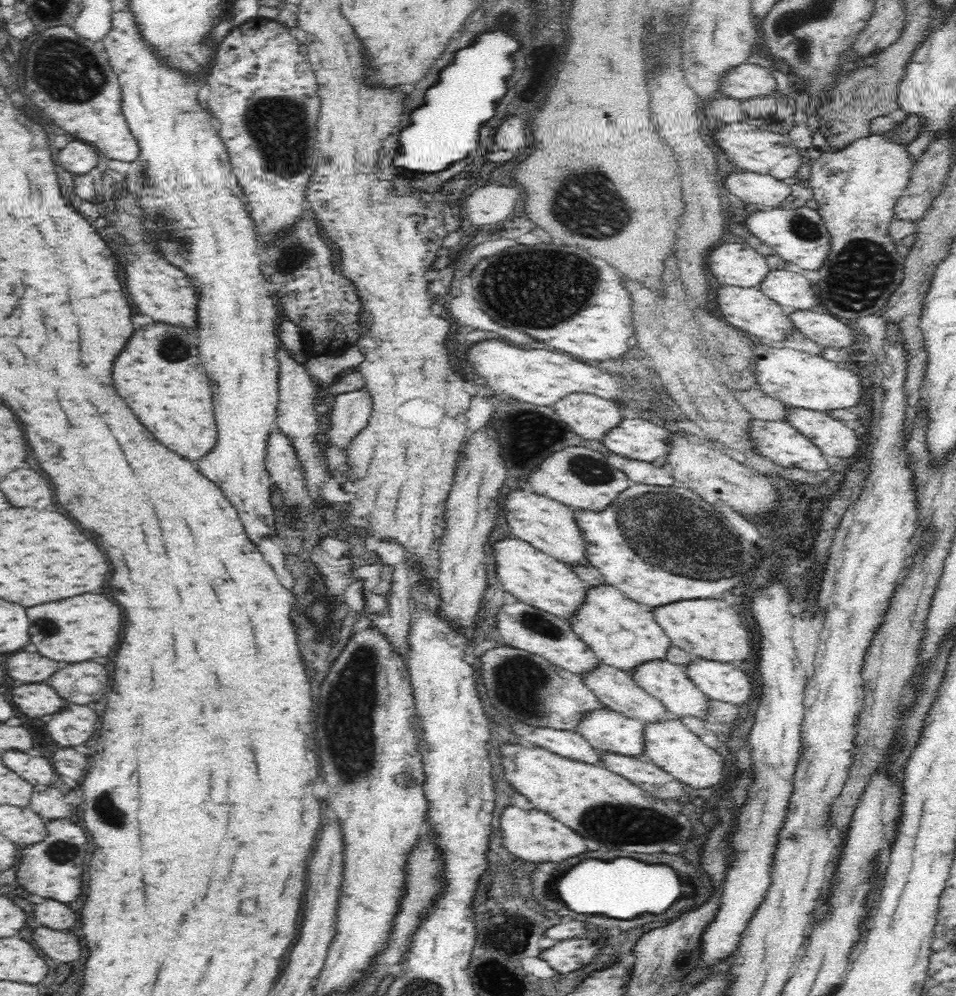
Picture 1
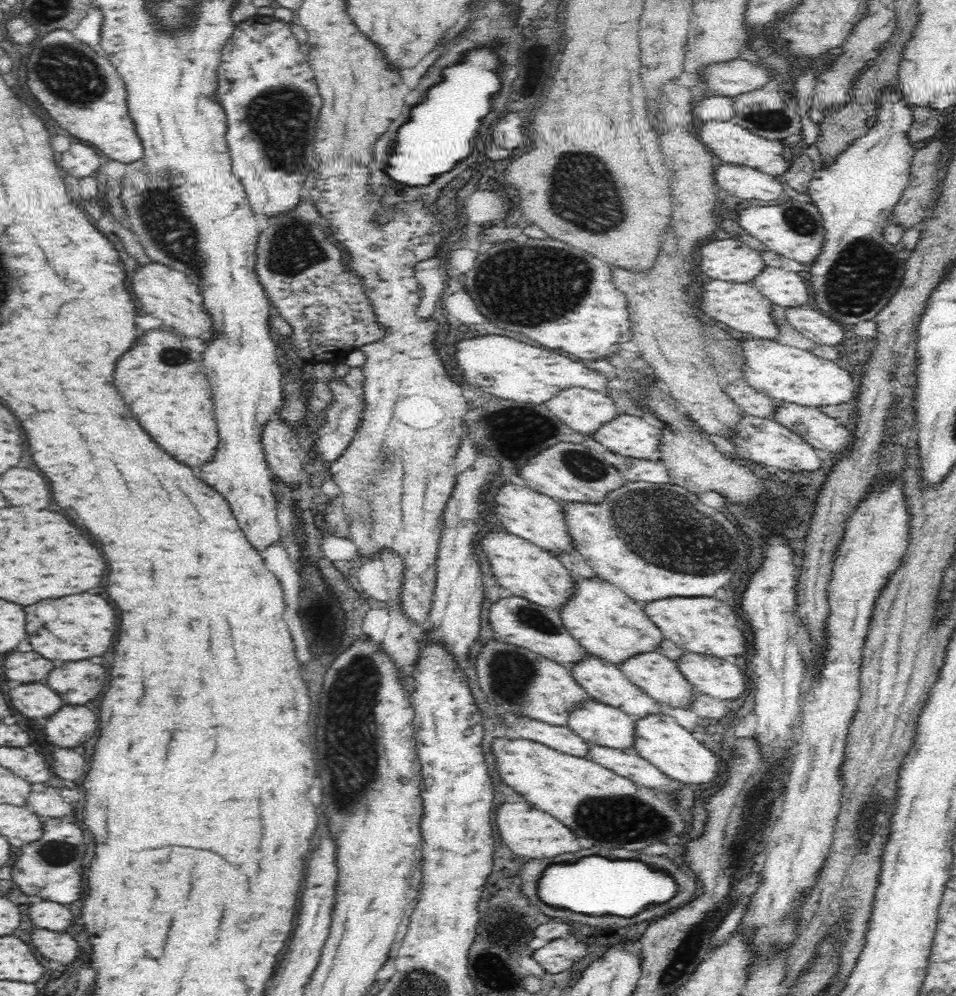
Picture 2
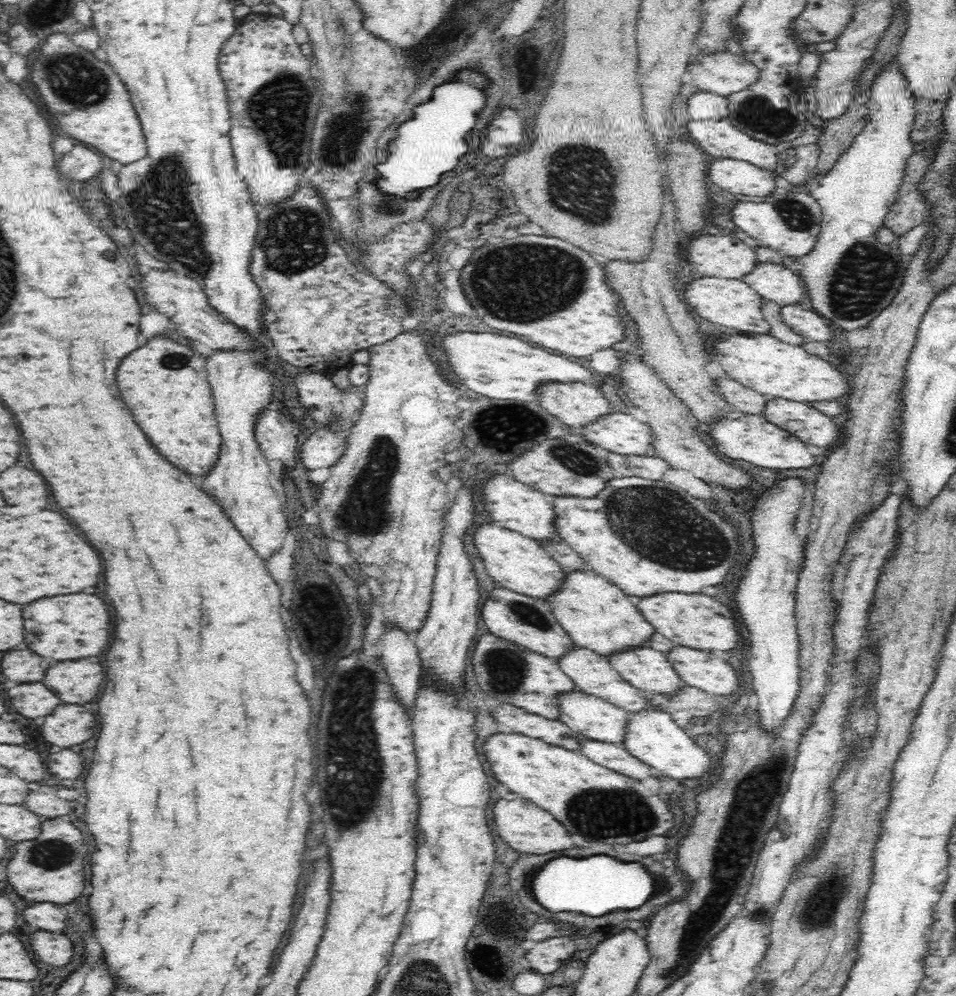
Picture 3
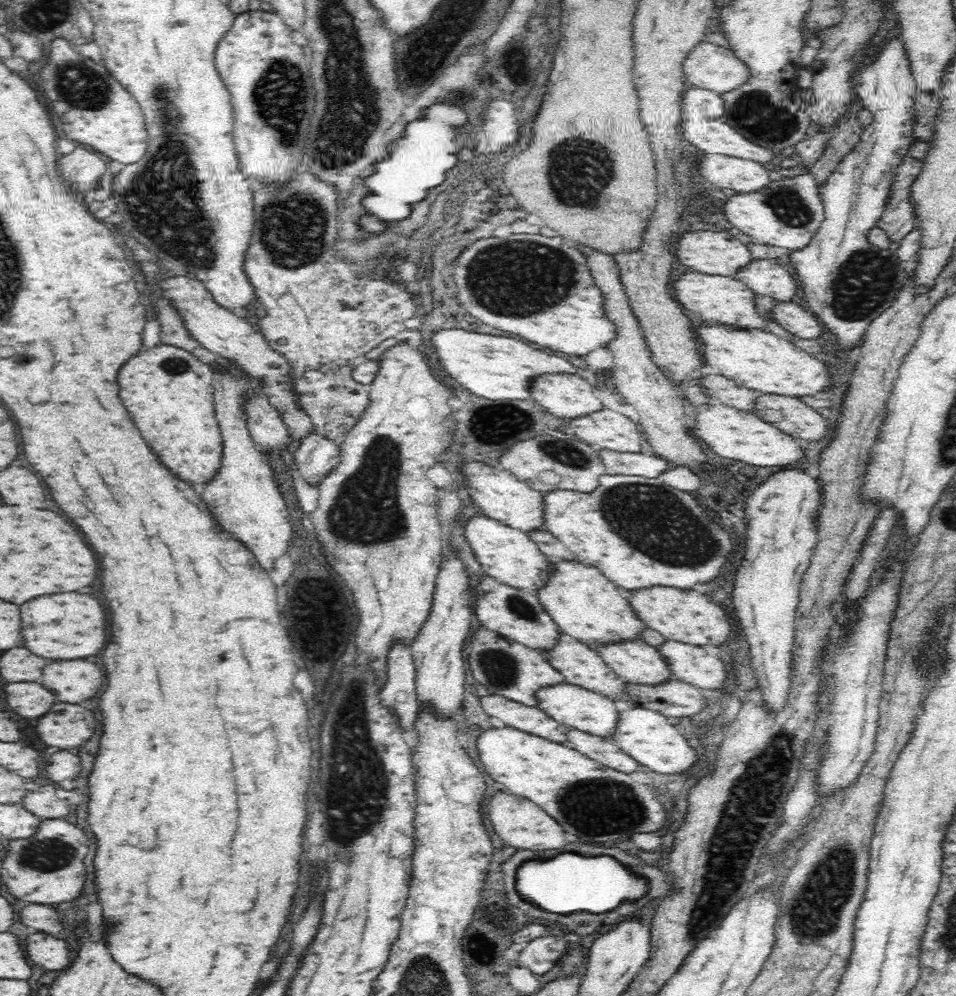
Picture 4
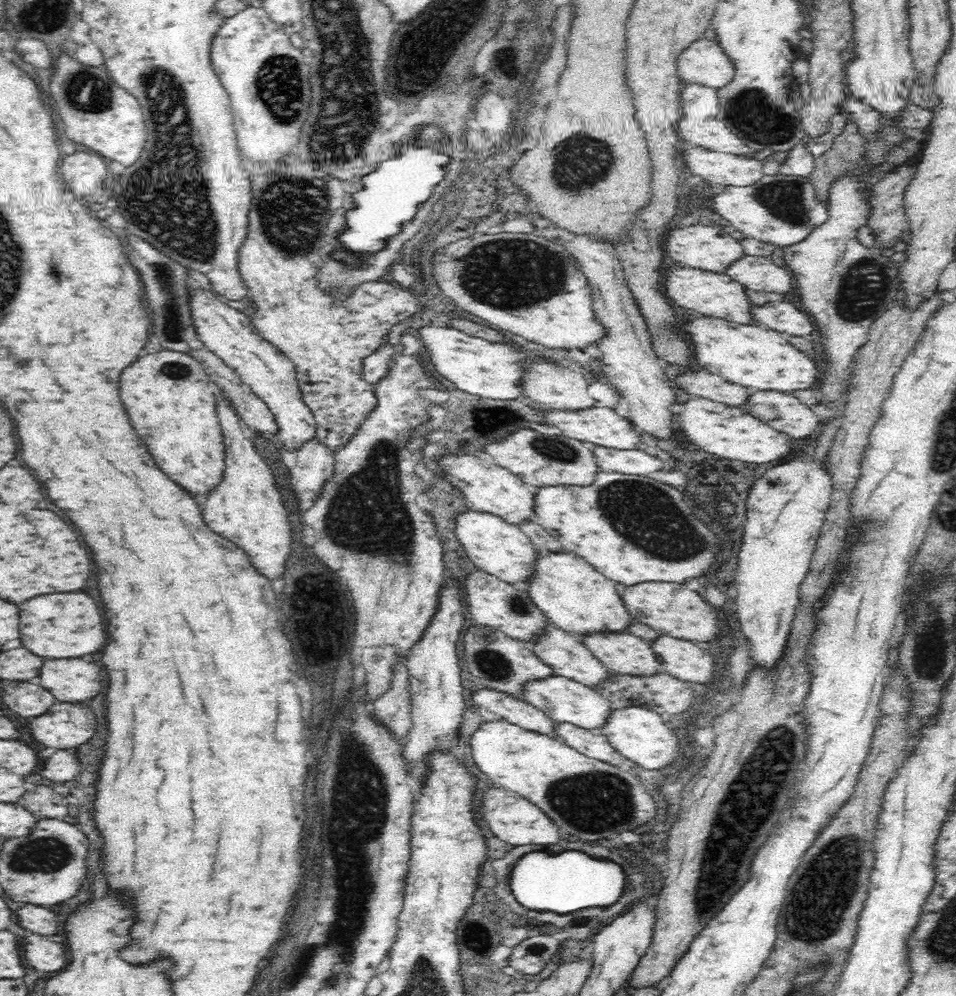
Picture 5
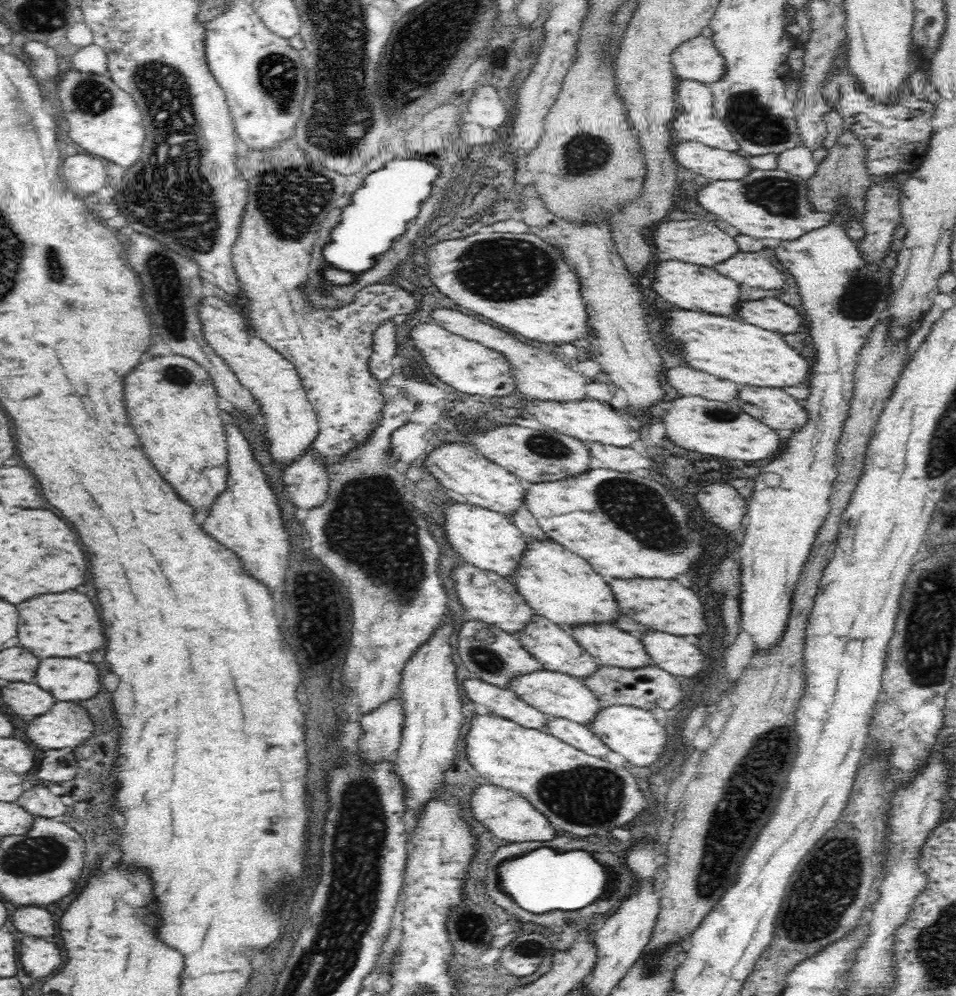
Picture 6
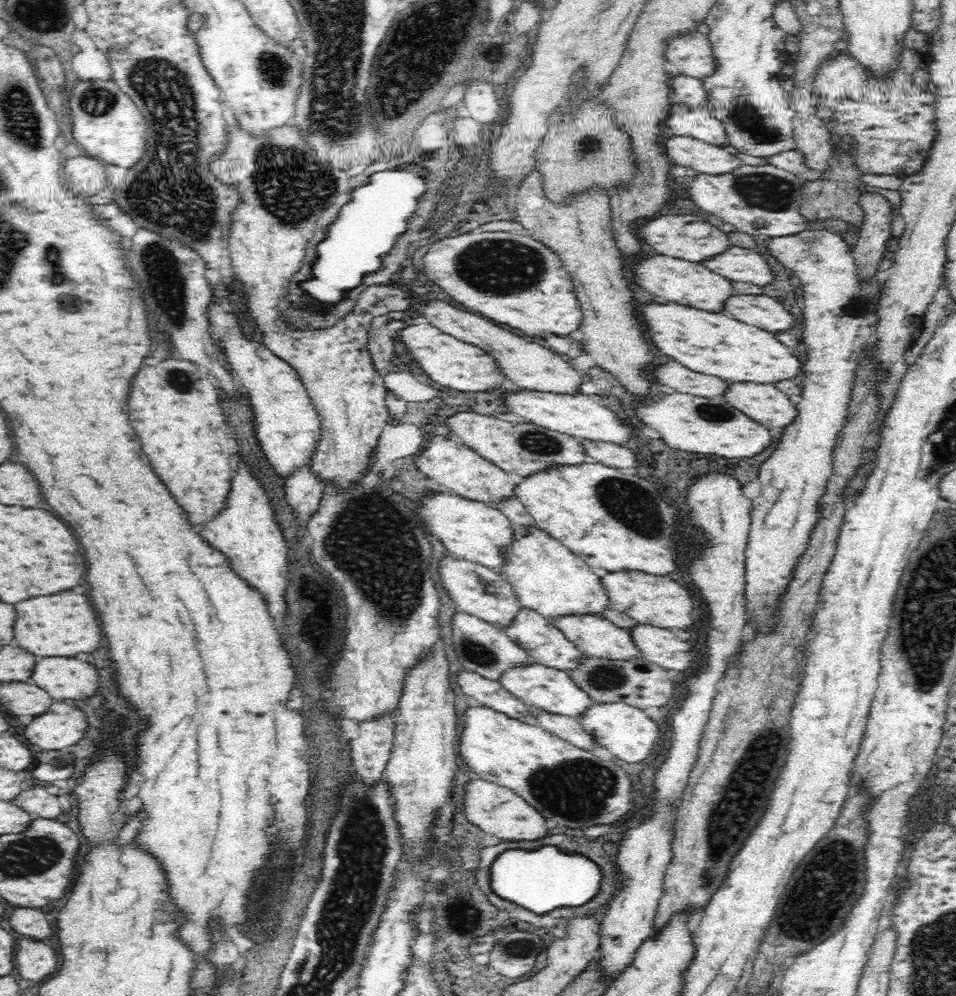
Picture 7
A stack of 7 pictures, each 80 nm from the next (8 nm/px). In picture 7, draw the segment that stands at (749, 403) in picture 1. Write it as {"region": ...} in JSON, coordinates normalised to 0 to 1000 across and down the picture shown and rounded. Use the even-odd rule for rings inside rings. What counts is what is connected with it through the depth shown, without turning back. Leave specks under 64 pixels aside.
{"region":[[[707,361],[690,365],[684,371],[687,384],[703,390],[706,395],[747,400],[763,394],[764,384],[747,377],[722,371]]]}

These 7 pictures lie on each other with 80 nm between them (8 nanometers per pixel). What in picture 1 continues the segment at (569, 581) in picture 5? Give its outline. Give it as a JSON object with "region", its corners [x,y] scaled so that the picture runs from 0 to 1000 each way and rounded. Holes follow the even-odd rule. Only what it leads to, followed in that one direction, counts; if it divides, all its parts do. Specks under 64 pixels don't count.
{"region":[[[636,586],[618,590],[614,606],[605,612],[596,627],[600,636],[623,656],[628,665],[639,672],[660,677],[680,665],[697,665],[699,653],[704,648],[677,607],[655,600],[651,594]]]}

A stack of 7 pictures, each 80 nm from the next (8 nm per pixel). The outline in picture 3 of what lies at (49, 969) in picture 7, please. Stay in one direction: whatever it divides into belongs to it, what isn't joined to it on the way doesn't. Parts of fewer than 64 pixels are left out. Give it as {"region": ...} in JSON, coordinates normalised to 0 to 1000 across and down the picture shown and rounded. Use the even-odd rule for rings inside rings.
{"region":[[[42,934],[31,940],[31,948],[42,964],[56,970],[67,970],[77,962],[77,946],[69,938]]]}

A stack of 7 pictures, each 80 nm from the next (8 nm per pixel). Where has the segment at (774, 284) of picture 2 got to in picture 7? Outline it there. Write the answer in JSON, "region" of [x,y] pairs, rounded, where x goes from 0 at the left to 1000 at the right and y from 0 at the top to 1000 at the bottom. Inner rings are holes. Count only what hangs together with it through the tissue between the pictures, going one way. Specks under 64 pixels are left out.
{"region":[[[768,248],[753,257],[736,263],[738,269],[770,283],[791,287],[805,287],[810,283],[810,273],[795,252]]]}

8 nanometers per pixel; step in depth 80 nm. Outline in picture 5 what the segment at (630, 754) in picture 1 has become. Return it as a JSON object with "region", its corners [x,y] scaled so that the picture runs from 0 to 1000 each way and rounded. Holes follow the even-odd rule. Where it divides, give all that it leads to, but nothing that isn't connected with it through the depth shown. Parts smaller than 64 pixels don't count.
{"region":[[[584,678],[579,681],[571,681],[571,684],[554,685],[550,689],[548,703],[559,708],[562,713],[571,717],[583,727],[600,728],[622,735],[633,731],[642,714],[640,705],[634,702],[628,693],[611,689],[606,685],[598,685]]]}

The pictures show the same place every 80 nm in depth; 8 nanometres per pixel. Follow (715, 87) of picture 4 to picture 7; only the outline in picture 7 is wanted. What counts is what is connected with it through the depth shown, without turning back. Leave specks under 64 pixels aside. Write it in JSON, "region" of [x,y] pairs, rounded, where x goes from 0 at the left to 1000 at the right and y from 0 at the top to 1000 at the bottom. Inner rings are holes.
{"region":[[[726,31],[702,41],[696,57],[704,73],[734,81],[751,68],[745,48],[741,35]]]}

